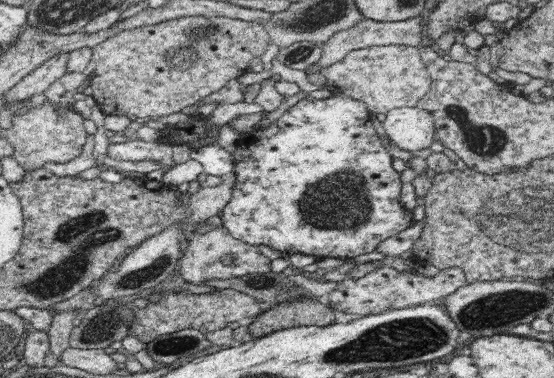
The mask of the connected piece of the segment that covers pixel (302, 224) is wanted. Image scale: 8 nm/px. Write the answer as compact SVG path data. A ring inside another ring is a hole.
M343 92L341 95L330 96L325 99L306 97L288 108L268 127L243 133L239 137L237 148L232 153L232 160L234 160L232 173L235 173L236 181L232 185L232 197L224 206L222 217L220 217L224 228L230 232L234 239L243 241L246 244L256 247L267 245L272 249L276 249L276 251L281 251L286 256L294 253L304 253L304 255L312 255L318 260L324 257L350 260L358 257L358 255L364 255L364 253L372 253L378 243L382 243L388 237L404 231L412 221L412 212L407 211L400 204L400 194L405 187L399 180L400 173L396 173L392 168L390 164L391 154L388 154L388 150L380 144L370 117L371 112L366 108L364 102L357 100L350 93Z

